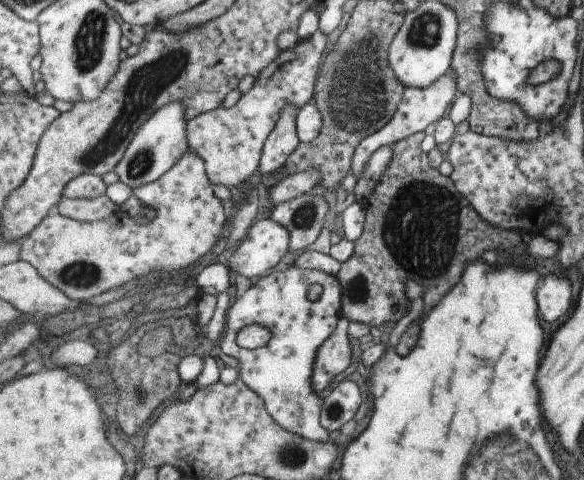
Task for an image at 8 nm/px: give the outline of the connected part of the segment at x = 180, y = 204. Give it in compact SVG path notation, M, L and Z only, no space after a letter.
M191 146L164 176L132 190L132 195L145 207L156 211L156 216L149 223L139 223L124 212L89 223L53 211L29 235L22 238L20 260L33 264L48 282L63 290L81 306L85 306L85 300L90 300L102 292L126 286L134 278L140 280L150 272L155 272L155 276L158 276L162 272L180 272L192 264L198 264L214 248L214 244L222 244L222 235L229 226L226 207L223 200L212 190L205 160L192 150Z

